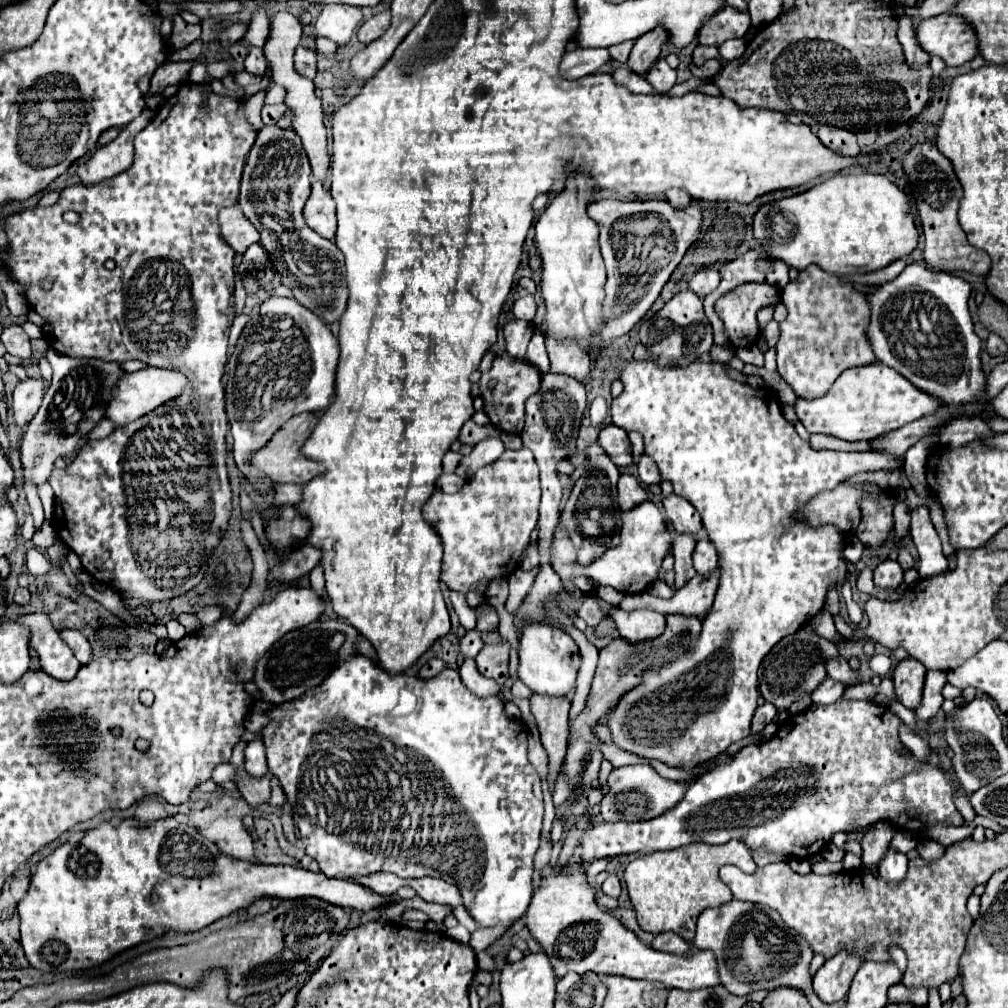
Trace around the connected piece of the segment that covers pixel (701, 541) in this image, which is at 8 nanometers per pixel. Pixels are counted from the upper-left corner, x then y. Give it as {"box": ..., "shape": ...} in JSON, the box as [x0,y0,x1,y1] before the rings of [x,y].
{"box":[694,536,718,576],"shape":[[[700,536],[696,542],[696,550],[694,550],[694,568],[700,576],[708,576],[716,570],[718,566],[718,558],[716,558],[716,550],[712,546],[712,542],[708,542],[706,536]]]}

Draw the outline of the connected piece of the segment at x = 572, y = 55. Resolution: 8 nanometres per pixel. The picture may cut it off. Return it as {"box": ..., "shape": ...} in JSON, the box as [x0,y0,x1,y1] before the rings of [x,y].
{"box":[560,48,608,78],"shape":[[[576,48],[564,54],[560,70],[564,78],[582,78],[584,74],[594,74],[608,60],[608,48]]]}

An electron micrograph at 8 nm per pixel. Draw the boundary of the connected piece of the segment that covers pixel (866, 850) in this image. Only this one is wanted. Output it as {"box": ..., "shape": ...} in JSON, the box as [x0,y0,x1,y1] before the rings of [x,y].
{"box":[862,822,894,864],"shape":[[[878,822],[876,826],[872,826],[862,838],[862,862],[864,864],[882,862],[888,852],[892,836],[894,836],[894,826],[886,822]]]}

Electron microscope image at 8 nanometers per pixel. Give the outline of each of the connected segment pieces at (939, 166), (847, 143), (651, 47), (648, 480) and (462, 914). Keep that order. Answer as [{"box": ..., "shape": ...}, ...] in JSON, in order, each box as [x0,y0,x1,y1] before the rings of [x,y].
[{"box":[902,142,990,276],"shape":[[[930,142],[914,144],[908,152],[902,154],[902,168],[908,176],[910,186],[910,198],[916,204],[920,222],[922,222],[922,234],[924,234],[924,262],[930,268],[954,272],[964,270],[970,274],[986,276],[990,272],[990,256],[968,244],[964,230],[958,224],[958,206],[964,198],[964,190],[960,180],[954,174],[952,162]]]},{"box":[818,126,860,156],"shape":[[[820,126],[818,128],[820,142],[840,156],[858,156],[860,146],[856,142],[856,134],[850,130],[842,130],[836,126]]]},{"box":[628,26,668,74],"shape":[[[656,26],[654,30],[646,32],[644,36],[640,36],[630,52],[628,64],[636,74],[644,74],[650,70],[650,66],[654,64],[654,60],[660,56],[660,50],[664,46],[664,42],[668,40],[668,30],[664,26]]]},{"box":[638,454,660,484],"shape":[[[642,454],[638,460],[638,476],[644,484],[658,484],[660,482],[660,472],[658,466],[652,462],[652,458],[648,454]]]},{"box":[452,905,477,934],"shape":[[[463,905],[452,909],[452,913],[457,918],[459,924],[463,925],[465,928],[468,928],[468,931],[471,934],[477,929],[476,922]]]}]

